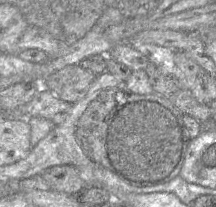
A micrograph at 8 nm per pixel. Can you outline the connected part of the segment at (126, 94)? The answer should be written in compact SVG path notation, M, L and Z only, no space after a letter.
M120 85L118 87L104 89L96 95L96 97L89 103L83 114L78 119L75 135L78 143L91 161L109 169L124 182L130 185L131 180L133 180L139 183L137 184L138 187L155 186L166 183L180 174L185 160L187 148L191 140L183 122L183 115L184 114L170 102L168 97L161 96L155 92L150 94L135 94L126 89L124 85Z

